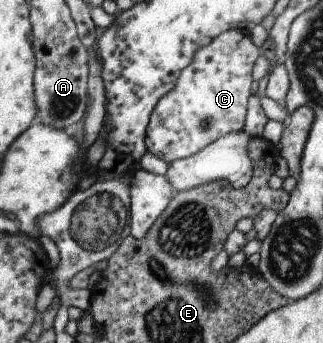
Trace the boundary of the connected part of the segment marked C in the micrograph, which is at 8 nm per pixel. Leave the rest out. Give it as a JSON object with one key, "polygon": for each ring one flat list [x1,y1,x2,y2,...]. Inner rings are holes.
{"polygon":[[236,29,220,33,205,47,196,50,191,63,178,75,174,88,157,101,150,113,144,139,146,151,168,164,201,151,220,137,245,129,251,67,258,55,259,48,253,45,248,33]]}

